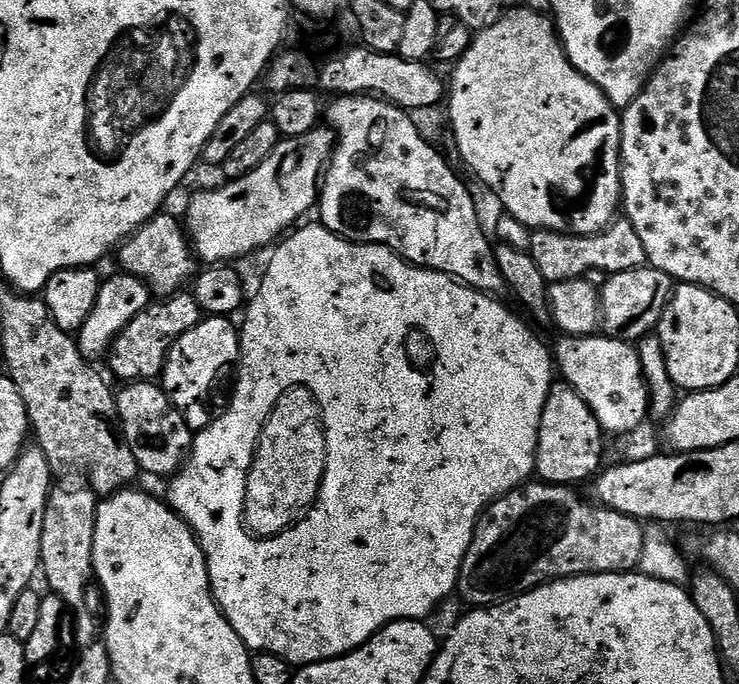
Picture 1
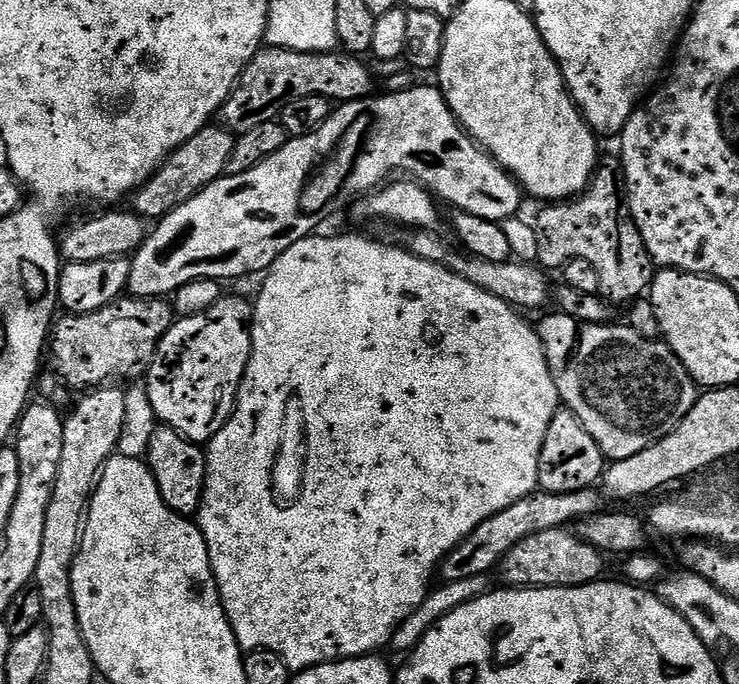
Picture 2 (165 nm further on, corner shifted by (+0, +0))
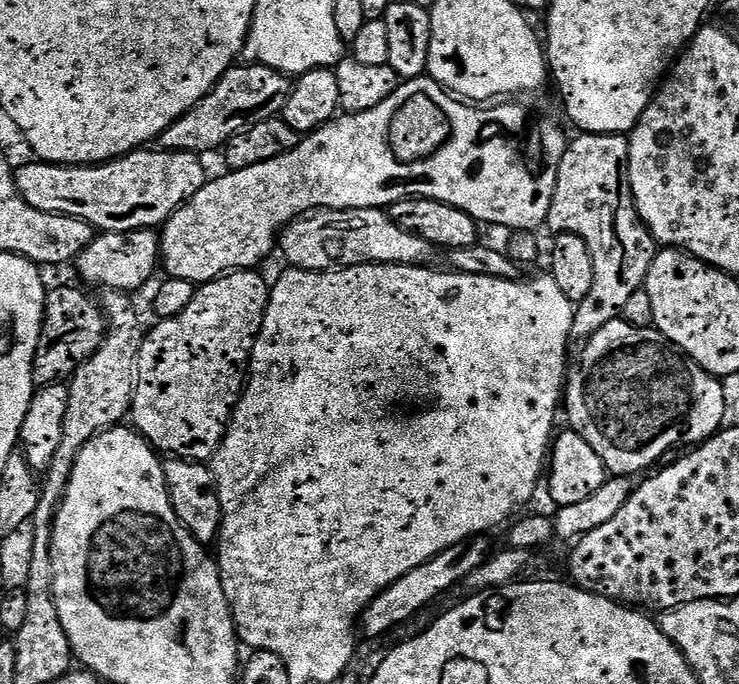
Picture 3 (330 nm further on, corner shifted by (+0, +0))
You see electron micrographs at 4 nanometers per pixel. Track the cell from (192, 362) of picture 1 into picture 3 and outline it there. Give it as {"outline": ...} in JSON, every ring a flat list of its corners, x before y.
{"outline":[[237,270,220,276,216,280,210,280,206,284,199,285,194,298,190,302,190,306,186,306,186,310,182,310,182,314,178,314,169,320,160,320,157,323,157,328,153,332,151,329,145,335,144,344,140,347,140,357,136,363,136,391,132,393,130,420,133,420,131,423,134,425,135,431,139,432,153,448,159,450,161,453,168,452,164,454,181,460,208,462,215,457,216,451,220,448,220,443,223,442,224,434,228,430,228,421,232,419,232,409,236,407,236,403,240,400,240,393,246,387,246,373,250,368,252,351,256,345,260,327,268,309,270,284,269,281,264,281,258,273,259,271,256,270]]}

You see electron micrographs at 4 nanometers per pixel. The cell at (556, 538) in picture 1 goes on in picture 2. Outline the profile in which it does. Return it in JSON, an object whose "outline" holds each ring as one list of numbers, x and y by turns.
{"outline":[[555,528,522,538,500,561,498,572,504,575,503,583,514,588,573,588,601,579,605,575,604,560,601,552,578,539,575,531]]}

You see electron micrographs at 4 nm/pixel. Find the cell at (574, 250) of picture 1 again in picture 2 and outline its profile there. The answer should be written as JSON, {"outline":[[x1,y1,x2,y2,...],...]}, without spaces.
{"outline":[[619,159,599,161,596,175,592,177,583,193,571,200,552,202,537,214,534,227,538,234,538,254,536,260,539,267,545,270,563,269,574,258,582,258,594,265,600,275,599,295,613,305,631,305,641,299,651,289,654,265,646,246,642,242,642,234,638,234,638,226,632,221,628,205,628,179,624,177,624,166]]}

